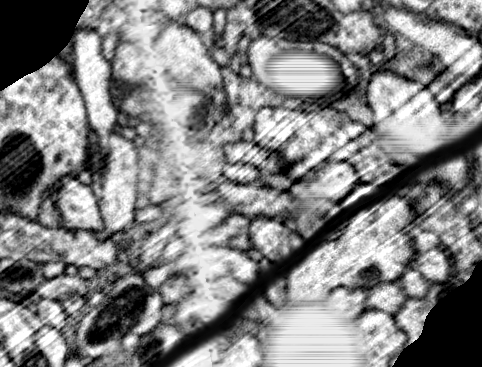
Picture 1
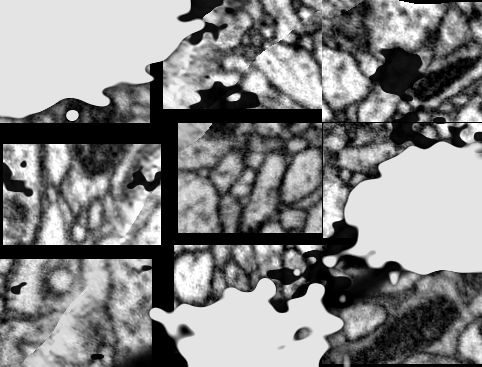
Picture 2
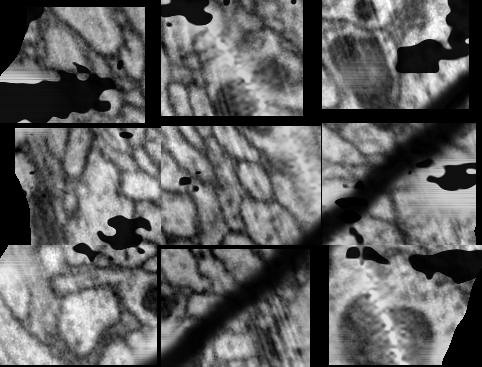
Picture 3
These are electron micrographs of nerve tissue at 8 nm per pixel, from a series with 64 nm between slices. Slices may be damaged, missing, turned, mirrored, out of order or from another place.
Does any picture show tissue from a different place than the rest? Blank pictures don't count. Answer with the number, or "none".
none

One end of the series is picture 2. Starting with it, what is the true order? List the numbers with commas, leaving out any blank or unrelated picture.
2, 1, 3

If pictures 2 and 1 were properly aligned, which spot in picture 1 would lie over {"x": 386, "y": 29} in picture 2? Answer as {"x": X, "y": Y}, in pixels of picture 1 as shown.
{"x": 4, "y": 206}

